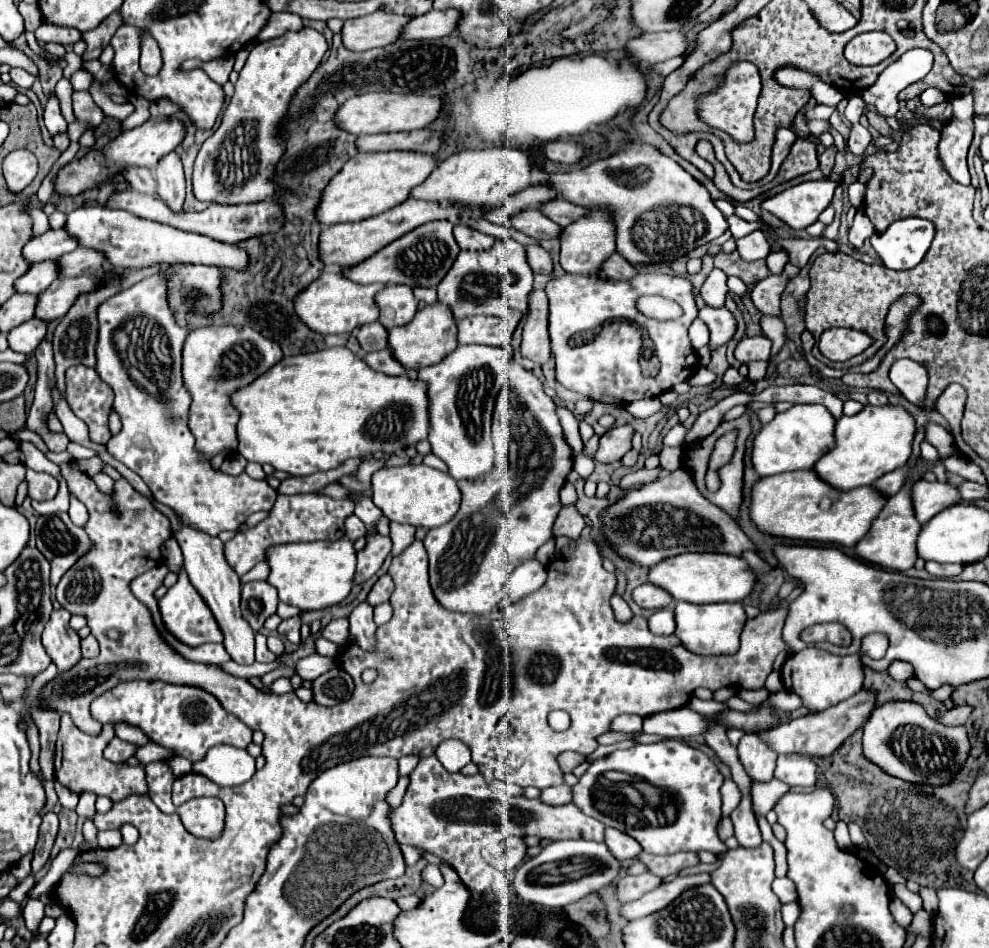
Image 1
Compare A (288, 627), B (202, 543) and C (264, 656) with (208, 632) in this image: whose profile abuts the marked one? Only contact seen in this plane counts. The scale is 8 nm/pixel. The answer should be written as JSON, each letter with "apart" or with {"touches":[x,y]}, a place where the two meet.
{"A":"apart","B":{"touches":[205,603]},"C":"apart"}

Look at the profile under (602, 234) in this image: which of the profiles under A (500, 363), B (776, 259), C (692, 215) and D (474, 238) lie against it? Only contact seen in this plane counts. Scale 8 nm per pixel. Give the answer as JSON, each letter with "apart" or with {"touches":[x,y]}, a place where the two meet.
{"A":"apart","B":"apart","C":{"touches":[612,217]},"D":"apart"}

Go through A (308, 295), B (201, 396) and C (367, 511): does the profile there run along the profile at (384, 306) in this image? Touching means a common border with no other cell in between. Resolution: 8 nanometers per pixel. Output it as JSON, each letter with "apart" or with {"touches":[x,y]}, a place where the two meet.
{"A":{"touches":[375,302]},"B":"apart","C":"apart"}

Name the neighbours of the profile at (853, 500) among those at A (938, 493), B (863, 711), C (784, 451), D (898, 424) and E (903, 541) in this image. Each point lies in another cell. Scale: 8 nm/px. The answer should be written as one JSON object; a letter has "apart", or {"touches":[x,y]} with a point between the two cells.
{"A":"apart","B":"apart","C":{"touches":[786,471]},"D":{"touches":[836,488]},"E":{"touches":[871,522]}}

